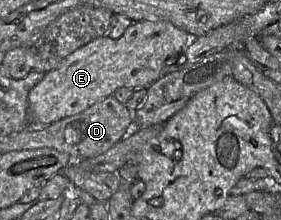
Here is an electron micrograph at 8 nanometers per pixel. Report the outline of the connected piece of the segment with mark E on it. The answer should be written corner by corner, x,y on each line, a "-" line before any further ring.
139,21
133,22
124,32
124,34
118,39
112,39
107,35
103,37
99,37
86,45
80,47
69,56
67,56
55,69
48,71
44,74
43,79
35,85
28,94
28,114
32,124
34,125
50,125
53,124
61,119
64,119
69,116
76,115
80,112
83,112
90,106
100,102
101,100
112,96
113,93
120,87
127,87
130,89
148,89
150,85
155,82
157,79
162,77
162,70
165,66
170,64
175,65
178,63
178,60
172,63
172,60
176,59
182,53
185,53
186,56
186,49
187,44
190,41
190,35
185,31
177,28
172,23
167,21

